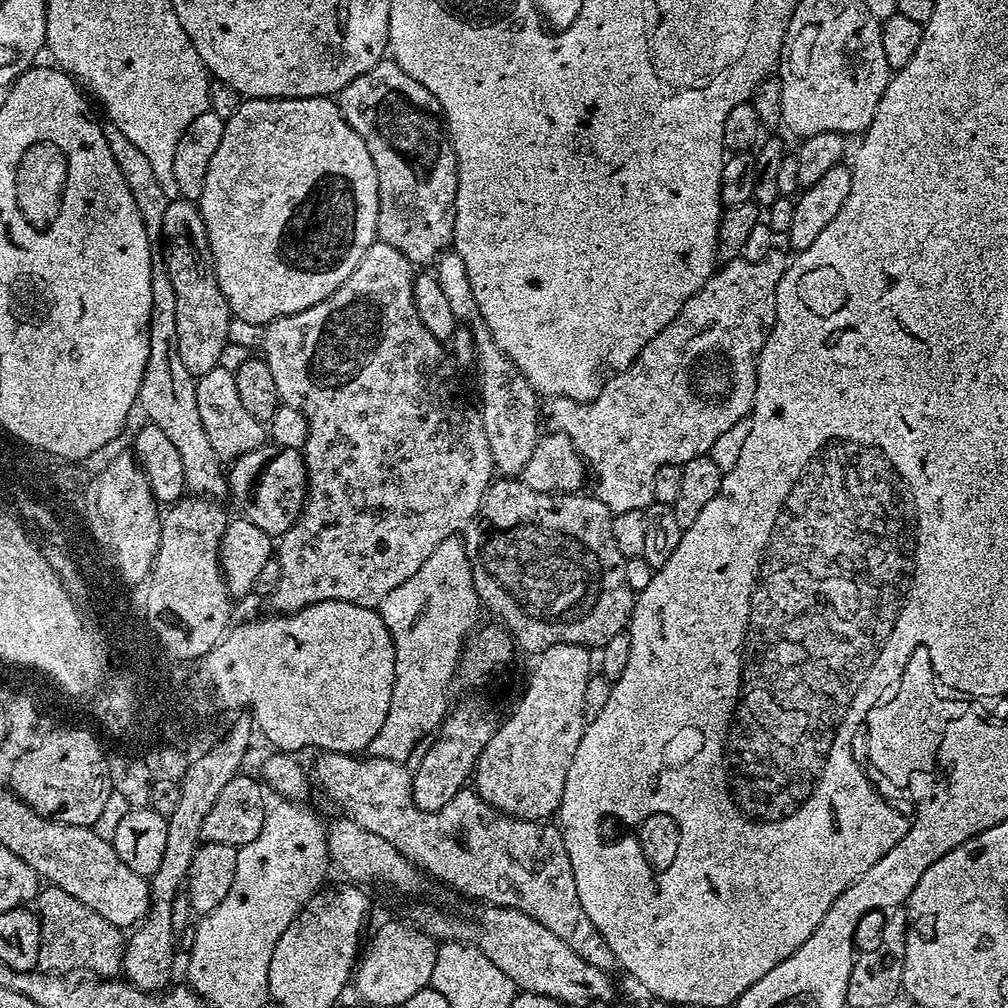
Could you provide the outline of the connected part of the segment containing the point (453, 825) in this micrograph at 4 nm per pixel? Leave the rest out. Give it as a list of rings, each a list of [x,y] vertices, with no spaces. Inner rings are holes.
[[[468,786],[461,788],[460,792],[458,794],[454,794],[454,796],[455,796],[456,800],[453,800],[452,798],[450,798],[450,801],[452,802],[452,804],[449,804],[448,802],[446,802],[446,804],[448,805],[448,808],[446,808],[445,806],[442,806],[442,809],[444,810],[444,816],[440,816],[440,824],[444,824],[444,832],[461,831],[465,837],[465,840],[468,840],[468,846],[469,846],[468,876],[464,876],[464,888],[468,888],[468,890],[466,891],[464,896],[471,898],[472,900],[476,899],[476,902],[483,902],[484,904],[497,904],[498,907],[500,907],[500,908],[513,908],[514,910],[518,910],[522,914],[526,914],[530,918],[534,918],[538,922],[542,922],[542,926],[546,926],[546,930],[550,930],[550,934],[558,934],[558,938],[562,938],[562,942],[566,942],[566,946],[570,946],[572,949],[575,950],[575,952],[578,955],[580,955],[582,957],[582,959],[584,959],[586,962],[590,962],[590,966],[598,966],[604,972],[611,973],[613,971],[613,969],[615,969],[617,967],[616,959],[614,958],[610,949],[607,948],[607,946],[605,946],[604,940],[601,939],[601,937],[599,935],[597,935],[597,933],[595,931],[593,931],[592,924],[589,922],[589,919],[586,918],[584,911],[582,910],[582,908],[580,906],[580,903],[578,903],[578,901],[576,901],[576,887],[574,886],[574,882],[572,881],[571,875],[567,869],[568,856],[565,855],[565,853],[563,852],[563,840],[560,837],[559,827],[557,827],[557,825],[555,823],[552,823],[552,822],[537,822],[534,820],[518,820],[518,819],[516,819],[515,816],[506,816],[506,815],[504,815],[504,813],[498,812],[498,811],[496,811],[496,809],[491,808],[491,806],[488,805],[488,803],[486,803],[485,800],[483,800],[482,797],[479,794],[477,794],[477,792],[475,792],[475,790],[473,790],[471,787],[468,787]]]

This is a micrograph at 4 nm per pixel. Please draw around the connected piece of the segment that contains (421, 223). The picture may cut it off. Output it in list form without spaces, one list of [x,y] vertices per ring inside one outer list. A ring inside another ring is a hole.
[[[385,58],[366,74],[354,78],[354,82],[345,86],[338,93],[338,103],[342,118],[346,118],[354,134],[362,138],[374,166],[374,211],[379,243],[394,246],[394,250],[403,254],[413,266],[428,263],[431,265],[453,243],[452,231],[458,190],[456,155],[452,143],[448,141],[448,133],[434,94],[430,94],[430,90],[426,90],[422,82],[414,82],[414,78],[410,78],[410,74],[402,70],[402,66],[398,66],[390,58]]]

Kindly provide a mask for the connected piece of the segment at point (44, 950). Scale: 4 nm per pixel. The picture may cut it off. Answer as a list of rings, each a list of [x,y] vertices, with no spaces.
[[[51,886],[39,889],[39,895],[34,900],[34,911],[39,916],[41,926],[39,959],[41,965],[49,964],[49,966],[44,966],[60,974],[69,974],[68,972],[74,971],[75,968],[89,968],[92,971],[89,973],[100,978],[116,978],[121,975],[126,936],[121,929],[106,922],[106,918],[102,918],[102,914],[98,914],[94,910],[90,910],[90,906],[78,902],[78,898],[74,898],[74,894],[66,894],[66,890]]]

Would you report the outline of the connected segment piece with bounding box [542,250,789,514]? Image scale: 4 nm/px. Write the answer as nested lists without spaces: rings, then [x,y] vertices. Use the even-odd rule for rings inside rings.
[[[779,250],[770,251],[761,261],[748,262],[741,258],[732,258],[725,268],[717,267],[712,277],[705,282],[698,291],[689,296],[688,301],[682,305],[676,317],[665,326],[661,332],[654,334],[646,346],[636,355],[635,360],[627,368],[621,368],[608,381],[599,385],[595,398],[587,402],[579,400],[568,400],[564,396],[554,396],[545,399],[542,404],[544,416],[548,419],[548,428],[566,433],[570,442],[574,444],[580,457],[584,459],[587,471],[590,473],[590,480],[596,483],[594,494],[603,504],[608,507],[609,512],[638,512],[647,509],[647,504],[652,500],[652,479],[656,476],[659,468],[667,464],[683,466],[688,460],[696,456],[702,456],[711,451],[714,442],[726,430],[739,425],[751,413],[752,398],[756,393],[756,358],[760,354],[760,347],[764,344],[764,337],[768,335],[770,321],[776,312],[776,287],[782,278],[782,274],[788,268],[789,261]]]

